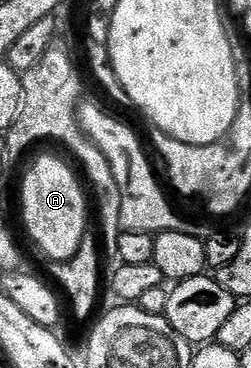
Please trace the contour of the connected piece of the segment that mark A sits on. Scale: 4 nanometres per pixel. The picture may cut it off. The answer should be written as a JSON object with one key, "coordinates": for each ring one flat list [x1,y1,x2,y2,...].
{"coordinates":[[40,156,32,164,32,169,24,176,24,185,20,188,20,204,24,207,24,224,32,235,32,240,49,256,49,261,63,262,78,250,82,238,89,231,88,204,84,201,84,192,80,189,81,177,71,172,56,156]]}

